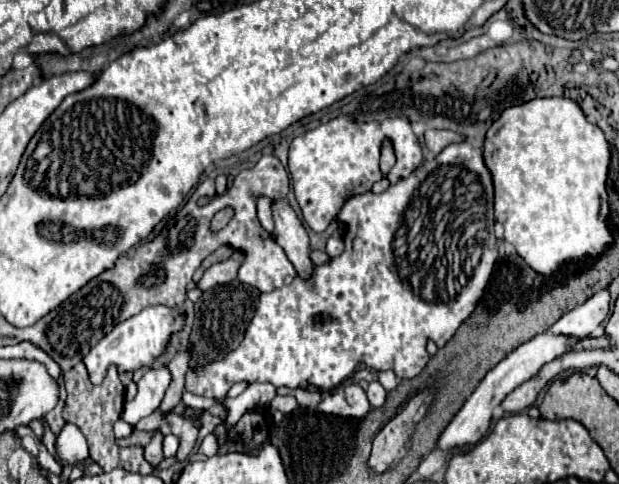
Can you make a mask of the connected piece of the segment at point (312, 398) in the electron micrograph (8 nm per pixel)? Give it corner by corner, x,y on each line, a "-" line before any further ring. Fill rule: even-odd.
279,387
277,389
277,395
293,395
297,399
297,405
299,407
305,407
305,409
315,409
321,401
321,393
309,393
309,391
303,391
303,389
287,389
287,387

